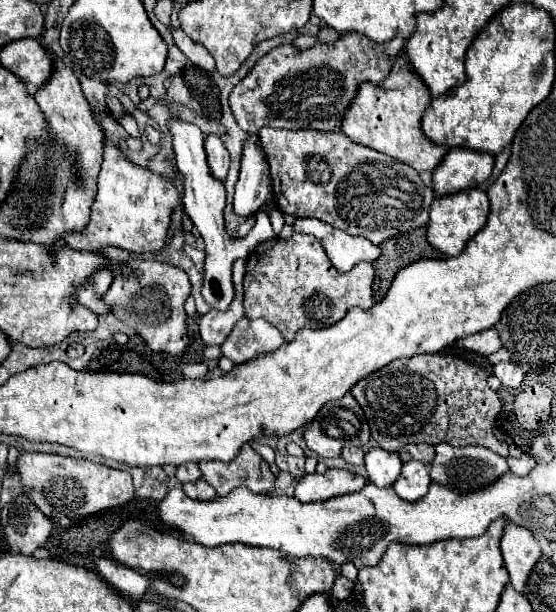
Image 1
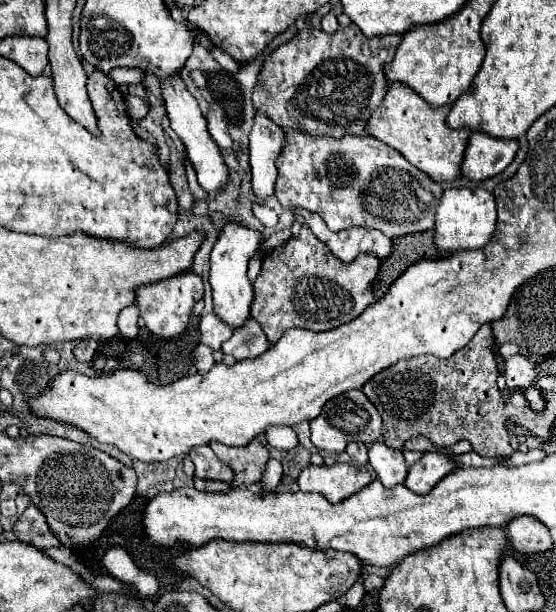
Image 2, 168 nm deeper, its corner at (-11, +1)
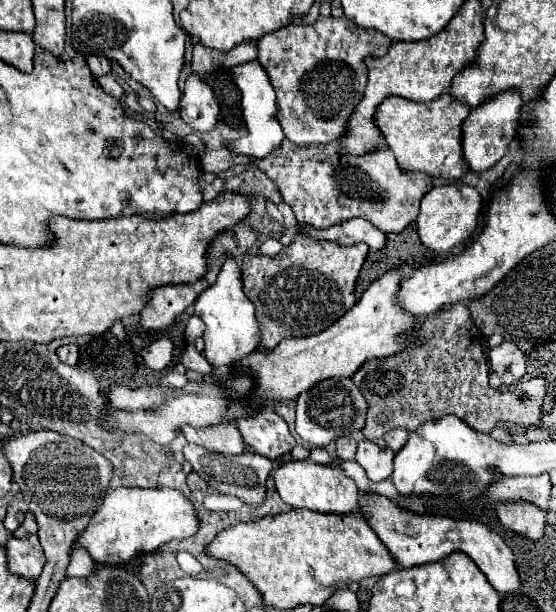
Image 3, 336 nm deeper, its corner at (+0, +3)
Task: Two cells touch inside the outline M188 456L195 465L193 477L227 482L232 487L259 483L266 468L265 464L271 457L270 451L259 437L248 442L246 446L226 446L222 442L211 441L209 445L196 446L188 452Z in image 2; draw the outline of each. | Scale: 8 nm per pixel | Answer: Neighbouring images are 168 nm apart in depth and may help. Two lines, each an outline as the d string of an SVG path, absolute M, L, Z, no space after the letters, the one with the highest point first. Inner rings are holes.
M259 437L248 442L246 446L226 446L222 442L211 441L209 445L221 461L234 470L232 487L249 486L261 481L266 462L271 457L268 448Z
M196 446L195 449L188 452L188 456L195 465L193 477L218 480L232 485L235 478L234 470L229 464L221 461L210 446Z

